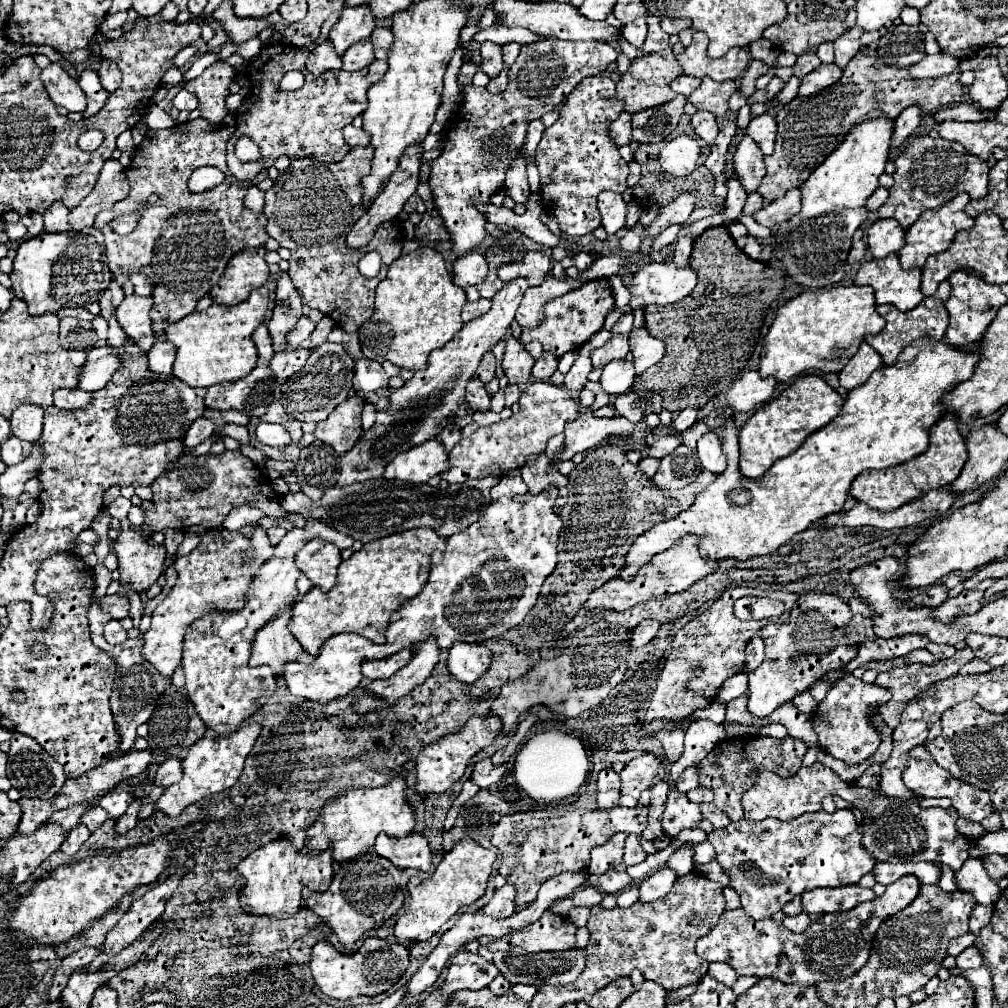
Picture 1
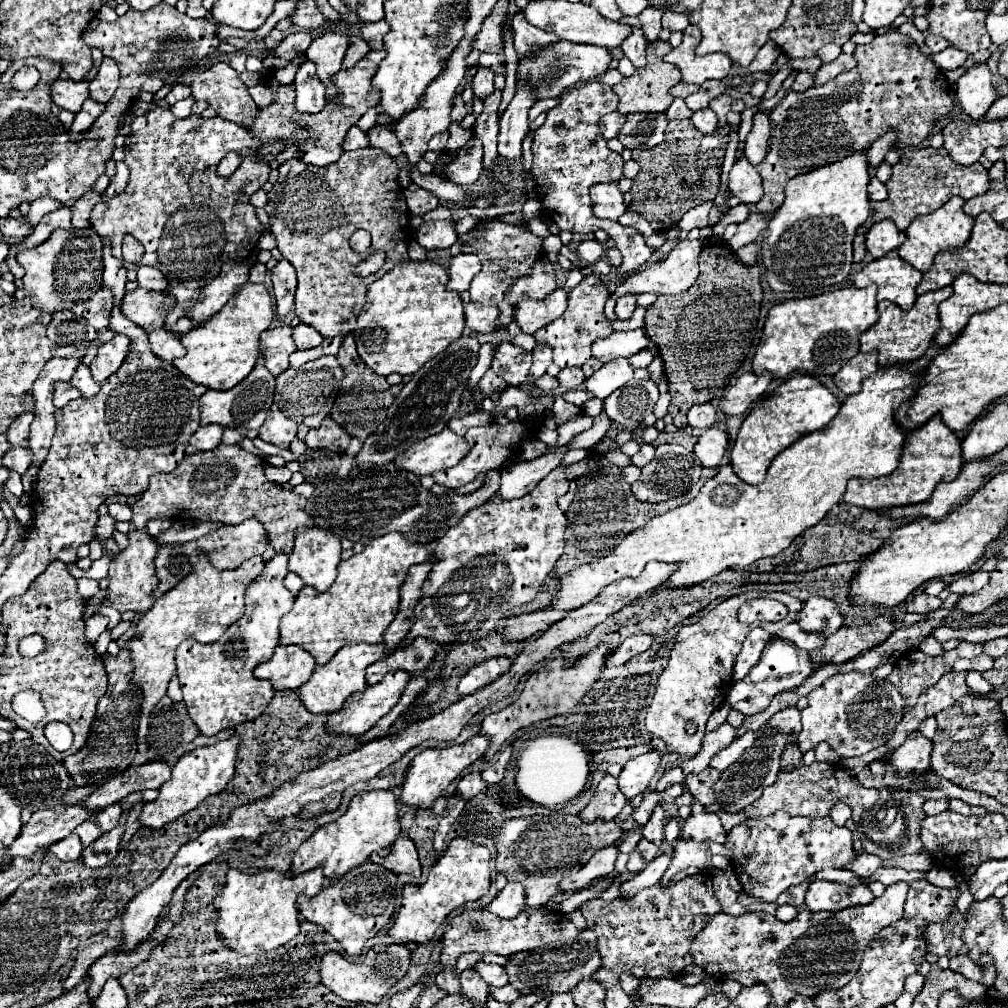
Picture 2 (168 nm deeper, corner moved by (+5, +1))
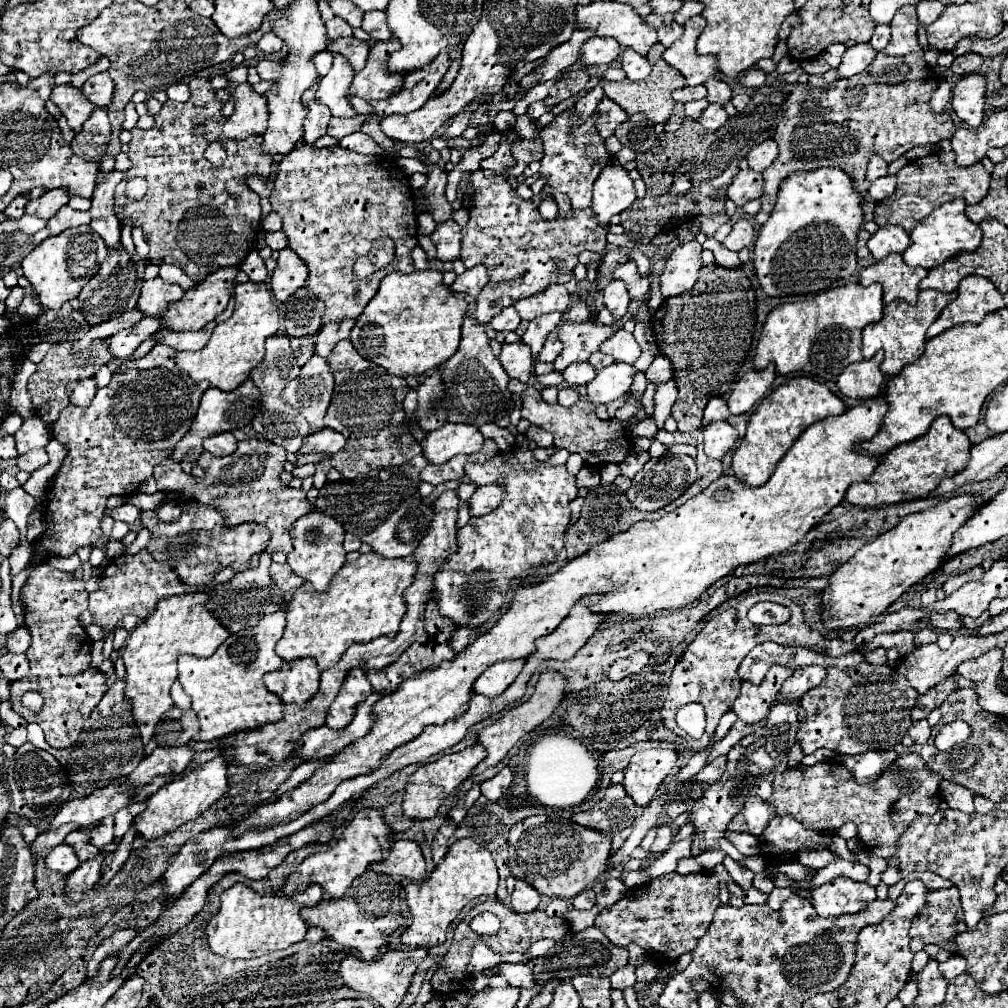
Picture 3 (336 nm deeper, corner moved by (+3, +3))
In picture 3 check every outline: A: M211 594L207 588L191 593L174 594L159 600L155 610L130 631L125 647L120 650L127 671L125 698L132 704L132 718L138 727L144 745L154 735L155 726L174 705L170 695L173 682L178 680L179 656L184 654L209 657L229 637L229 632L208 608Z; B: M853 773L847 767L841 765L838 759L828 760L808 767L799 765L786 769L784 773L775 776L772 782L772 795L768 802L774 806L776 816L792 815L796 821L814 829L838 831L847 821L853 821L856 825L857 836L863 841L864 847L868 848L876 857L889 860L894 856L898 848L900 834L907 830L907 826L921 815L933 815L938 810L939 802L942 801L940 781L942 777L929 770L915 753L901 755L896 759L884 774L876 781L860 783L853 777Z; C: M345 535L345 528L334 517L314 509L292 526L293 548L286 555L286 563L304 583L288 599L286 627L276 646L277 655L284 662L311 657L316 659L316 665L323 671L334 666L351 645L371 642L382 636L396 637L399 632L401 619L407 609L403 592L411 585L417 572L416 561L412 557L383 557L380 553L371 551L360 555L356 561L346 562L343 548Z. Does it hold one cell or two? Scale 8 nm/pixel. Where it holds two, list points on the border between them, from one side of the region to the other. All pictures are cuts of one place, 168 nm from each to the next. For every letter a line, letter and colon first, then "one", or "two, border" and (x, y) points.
A: one
B: one
C: two, border (346, 562), (336, 572), (324, 591), (318, 591), (307, 581), (304, 582)

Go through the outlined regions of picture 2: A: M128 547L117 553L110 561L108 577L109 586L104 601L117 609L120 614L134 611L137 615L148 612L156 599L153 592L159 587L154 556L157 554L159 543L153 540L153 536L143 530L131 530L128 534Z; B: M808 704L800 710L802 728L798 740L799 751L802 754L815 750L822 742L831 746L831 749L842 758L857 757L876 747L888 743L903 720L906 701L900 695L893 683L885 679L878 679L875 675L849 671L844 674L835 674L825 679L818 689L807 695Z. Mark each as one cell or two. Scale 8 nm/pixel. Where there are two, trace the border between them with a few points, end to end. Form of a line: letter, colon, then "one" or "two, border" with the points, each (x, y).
A: one
B: one

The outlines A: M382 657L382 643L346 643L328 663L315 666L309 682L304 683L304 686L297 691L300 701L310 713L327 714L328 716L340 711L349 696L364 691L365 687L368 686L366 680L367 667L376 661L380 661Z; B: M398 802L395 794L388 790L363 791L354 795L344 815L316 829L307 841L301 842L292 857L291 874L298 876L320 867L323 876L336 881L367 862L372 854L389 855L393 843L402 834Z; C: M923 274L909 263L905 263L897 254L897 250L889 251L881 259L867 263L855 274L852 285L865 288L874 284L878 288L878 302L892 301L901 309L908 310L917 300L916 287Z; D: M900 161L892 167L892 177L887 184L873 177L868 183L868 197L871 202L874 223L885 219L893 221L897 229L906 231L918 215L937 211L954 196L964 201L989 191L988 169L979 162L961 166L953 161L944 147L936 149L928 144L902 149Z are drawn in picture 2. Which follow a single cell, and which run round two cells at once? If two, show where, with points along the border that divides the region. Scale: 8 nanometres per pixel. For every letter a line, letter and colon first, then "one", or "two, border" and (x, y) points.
A: one
B: one
C: one
D: two, border (886, 184), (887, 196), (883, 200), (871, 203)

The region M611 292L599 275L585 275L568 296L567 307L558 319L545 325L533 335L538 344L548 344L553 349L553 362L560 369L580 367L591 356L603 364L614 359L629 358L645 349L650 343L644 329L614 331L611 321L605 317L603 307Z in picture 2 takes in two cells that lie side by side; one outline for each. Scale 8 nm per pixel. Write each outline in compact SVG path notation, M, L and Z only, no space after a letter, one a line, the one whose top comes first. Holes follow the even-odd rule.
M585 275L568 296L567 307L558 319L545 325L533 335L538 344L548 344L553 349L553 362L560 369L580 367L592 356L592 345L597 339L609 337L614 332L611 321L605 317L603 307L611 292L599 275Z
M644 329L614 331L609 337L597 339L592 345L592 356L603 364L614 359L629 358L645 349L650 343Z

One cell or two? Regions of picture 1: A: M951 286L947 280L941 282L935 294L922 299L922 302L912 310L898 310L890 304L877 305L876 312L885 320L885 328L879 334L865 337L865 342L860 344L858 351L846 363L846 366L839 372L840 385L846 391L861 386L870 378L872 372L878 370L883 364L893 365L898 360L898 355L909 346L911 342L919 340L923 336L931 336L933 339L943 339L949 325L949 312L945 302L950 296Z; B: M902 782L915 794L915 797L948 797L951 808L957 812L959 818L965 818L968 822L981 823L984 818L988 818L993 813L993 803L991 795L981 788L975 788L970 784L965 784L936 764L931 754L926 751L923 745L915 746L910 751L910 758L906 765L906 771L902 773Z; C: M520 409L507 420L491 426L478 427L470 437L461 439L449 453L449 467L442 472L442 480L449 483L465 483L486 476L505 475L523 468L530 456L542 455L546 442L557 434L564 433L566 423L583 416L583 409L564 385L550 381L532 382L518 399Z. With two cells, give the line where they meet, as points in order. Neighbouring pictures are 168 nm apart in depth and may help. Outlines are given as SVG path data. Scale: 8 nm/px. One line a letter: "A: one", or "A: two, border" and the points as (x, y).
A: two, border (865, 342), (880, 356), (883, 363)
B: one
C: one

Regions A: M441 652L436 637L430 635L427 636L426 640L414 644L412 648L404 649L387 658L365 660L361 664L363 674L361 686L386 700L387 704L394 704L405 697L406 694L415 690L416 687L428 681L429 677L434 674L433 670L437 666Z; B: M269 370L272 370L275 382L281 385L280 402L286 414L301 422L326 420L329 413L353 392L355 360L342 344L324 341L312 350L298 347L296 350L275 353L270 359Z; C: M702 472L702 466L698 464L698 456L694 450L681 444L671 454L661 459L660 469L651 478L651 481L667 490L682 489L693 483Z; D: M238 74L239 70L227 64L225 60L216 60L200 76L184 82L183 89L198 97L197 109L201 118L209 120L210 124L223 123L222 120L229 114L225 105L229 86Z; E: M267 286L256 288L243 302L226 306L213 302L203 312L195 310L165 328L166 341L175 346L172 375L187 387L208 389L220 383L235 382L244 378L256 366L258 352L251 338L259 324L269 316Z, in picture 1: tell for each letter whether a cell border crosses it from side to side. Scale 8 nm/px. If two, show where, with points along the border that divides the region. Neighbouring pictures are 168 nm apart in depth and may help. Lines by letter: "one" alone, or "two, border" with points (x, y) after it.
A: two, border (412, 648), (407, 662), (388, 677), (371, 680), (363, 679)
B: two, border (312, 350), (302, 367), (281, 385)
C: one
D: one
E: one

